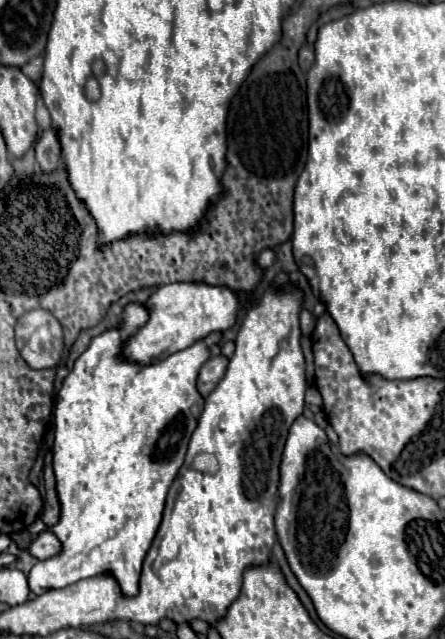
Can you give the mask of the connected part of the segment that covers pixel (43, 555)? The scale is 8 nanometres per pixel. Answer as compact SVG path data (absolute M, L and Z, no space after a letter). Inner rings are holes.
M48 530L40 532L28 546L28 552L38 560L46 560L46 558L58 554L58 550L60 550L58 538L54 538L54 534L48 532Z

